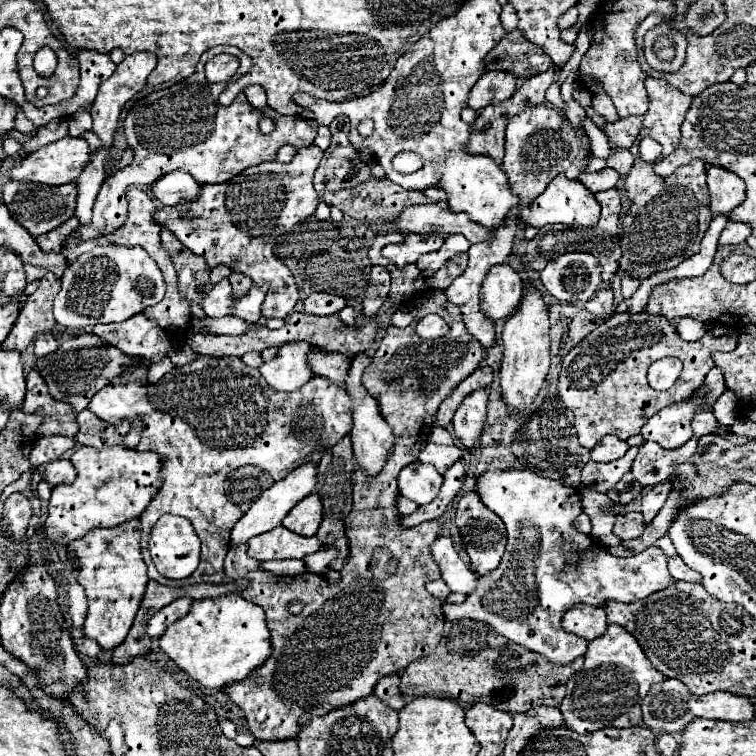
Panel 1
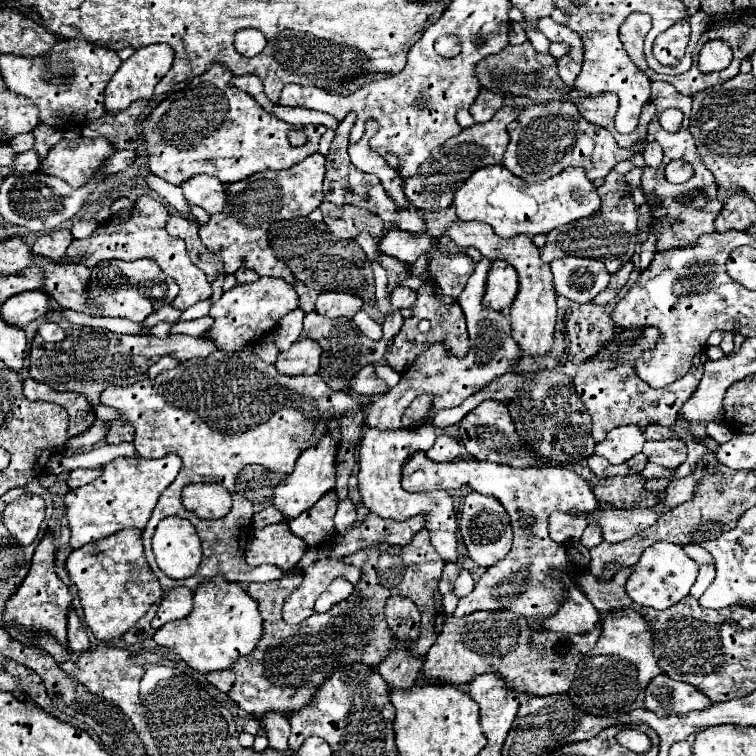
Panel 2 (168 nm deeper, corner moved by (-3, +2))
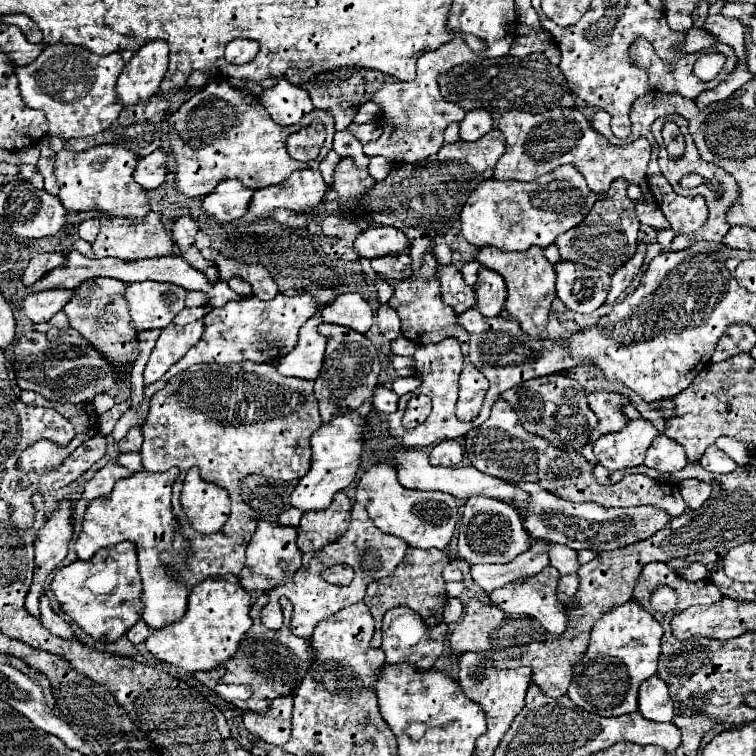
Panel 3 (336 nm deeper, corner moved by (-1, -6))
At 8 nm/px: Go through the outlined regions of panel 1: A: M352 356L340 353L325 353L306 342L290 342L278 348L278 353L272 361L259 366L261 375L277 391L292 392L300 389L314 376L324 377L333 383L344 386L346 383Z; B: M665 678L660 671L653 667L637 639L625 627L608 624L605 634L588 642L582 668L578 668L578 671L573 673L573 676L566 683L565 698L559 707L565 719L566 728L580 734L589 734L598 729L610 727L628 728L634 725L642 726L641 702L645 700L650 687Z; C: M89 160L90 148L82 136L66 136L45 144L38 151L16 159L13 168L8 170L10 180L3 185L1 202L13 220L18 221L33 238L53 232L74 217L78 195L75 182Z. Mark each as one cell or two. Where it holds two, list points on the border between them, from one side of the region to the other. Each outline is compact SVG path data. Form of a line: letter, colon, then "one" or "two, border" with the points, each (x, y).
A: two, border (313, 347), (308, 352), (307, 357), (314, 375)
B: one
C: two, border (10, 179), (23, 179), (45, 184), (63, 184), (72, 181), (74, 183)

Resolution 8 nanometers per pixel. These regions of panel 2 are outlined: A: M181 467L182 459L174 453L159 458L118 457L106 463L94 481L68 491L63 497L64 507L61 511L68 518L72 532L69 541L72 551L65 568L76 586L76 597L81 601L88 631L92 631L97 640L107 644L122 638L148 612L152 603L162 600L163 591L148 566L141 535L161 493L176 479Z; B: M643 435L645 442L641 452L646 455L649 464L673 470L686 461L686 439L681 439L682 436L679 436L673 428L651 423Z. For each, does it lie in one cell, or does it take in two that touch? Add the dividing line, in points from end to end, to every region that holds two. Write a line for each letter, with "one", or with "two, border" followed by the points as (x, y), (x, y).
A: two, border (141, 530), (136, 527), (124, 528), (98, 540), (87, 542), (72, 550)
B: two, border (679, 436), (673, 438), (664, 437), (658, 440), (645, 440)

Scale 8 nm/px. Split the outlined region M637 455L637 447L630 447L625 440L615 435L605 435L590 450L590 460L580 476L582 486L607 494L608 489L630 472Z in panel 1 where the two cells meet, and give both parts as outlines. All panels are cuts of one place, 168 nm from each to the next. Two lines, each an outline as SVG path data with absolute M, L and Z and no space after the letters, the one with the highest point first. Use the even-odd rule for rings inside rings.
M605 435L593 450L590 450L590 460L597 462L611 462L623 457L630 449L625 440L615 435Z
M633 446L630 447L623 457L611 462L589 460L583 467L580 476L582 486L607 494L608 489L619 483L625 473L630 472L637 455L638 448Z

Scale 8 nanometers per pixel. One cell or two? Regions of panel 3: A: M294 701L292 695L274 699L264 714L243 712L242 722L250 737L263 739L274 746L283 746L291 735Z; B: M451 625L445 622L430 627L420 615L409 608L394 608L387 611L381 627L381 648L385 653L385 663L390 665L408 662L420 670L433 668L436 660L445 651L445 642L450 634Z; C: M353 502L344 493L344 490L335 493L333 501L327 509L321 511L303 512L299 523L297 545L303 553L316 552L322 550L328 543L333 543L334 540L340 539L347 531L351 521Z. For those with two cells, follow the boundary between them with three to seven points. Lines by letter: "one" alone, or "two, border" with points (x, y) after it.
A: one
B: one
C: one

